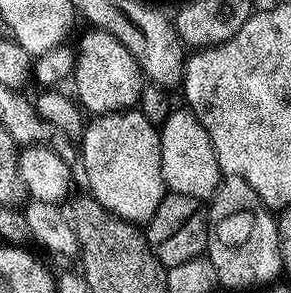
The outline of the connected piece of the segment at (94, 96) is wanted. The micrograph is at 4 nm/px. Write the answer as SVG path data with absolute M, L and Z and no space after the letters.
M93 28L87 31L78 42L78 54L74 58L72 83L78 105L90 116L119 114L122 110L135 109L142 95L144 75L132 52L128 52L128 48L124 48L124 44L108 32Z

